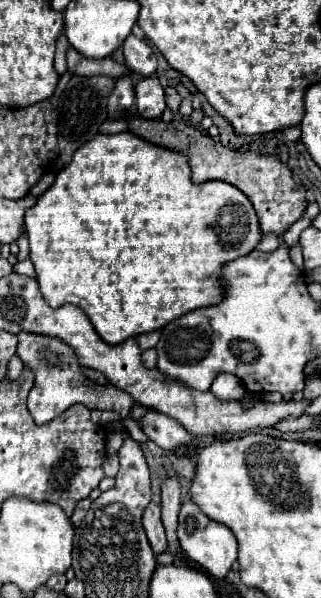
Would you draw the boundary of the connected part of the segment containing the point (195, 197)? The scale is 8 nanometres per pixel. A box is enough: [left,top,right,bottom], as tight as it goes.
[26,132,262,344]

